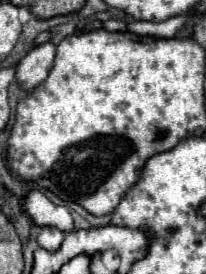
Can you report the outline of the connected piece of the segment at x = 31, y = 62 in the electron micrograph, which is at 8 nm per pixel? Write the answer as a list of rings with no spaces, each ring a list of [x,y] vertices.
[[[42,43],[34,47],[26,57],[18,61],[18,71],[16,71],[16,81],[24,89],[34,89],[40,81],[48,77],[48,71],[52,69],[56,55],[56,45],[54,43]]]

